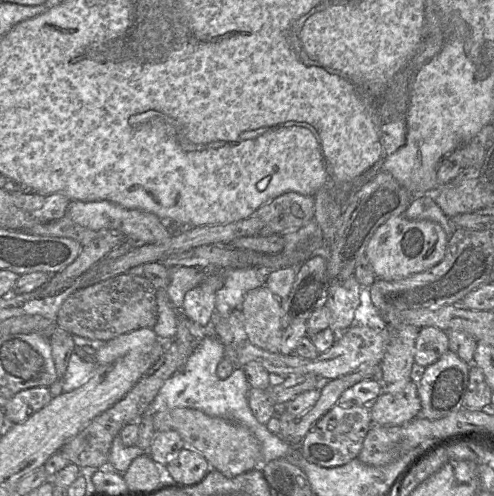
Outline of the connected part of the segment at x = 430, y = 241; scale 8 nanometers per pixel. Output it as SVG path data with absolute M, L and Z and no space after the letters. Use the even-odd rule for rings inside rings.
M400 215L391 217L378 227L367 245L365 256L377 278L396 281L424 272L442 261L448 241L449 236L438 223L430 220L408 220Z

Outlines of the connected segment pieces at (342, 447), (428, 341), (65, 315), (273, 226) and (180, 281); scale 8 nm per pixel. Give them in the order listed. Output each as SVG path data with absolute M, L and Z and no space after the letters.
M337 403L310 428L297 449L310 463L325 468L342 466L357 458L371 426L368 405L343 407Z
M433 326L422 327L415 342L414 362L426 368L448 350L449 339L445 331Z
M123 273L72 293L62 303L56 324L71 335L109 341L134 330L153 329L157 322L156 289L143 276Z
M290 191L260 206L251 216L257 217L263 222L263 227L258 236L285 235L298 230L314 220L314 206L315 198L313 195Z
M178 266L169 268L169 284L166 292L172 307L181 310L186 293L198 286L205 275L205 270L197 267Z

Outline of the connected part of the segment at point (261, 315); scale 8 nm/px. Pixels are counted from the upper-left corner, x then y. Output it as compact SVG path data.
M265 285L246 293L240 309L245 319L247 340L256 347L279 353L283 329L281 327L280 300Z

